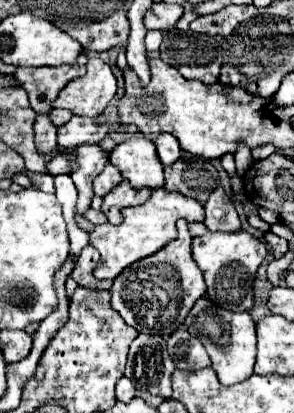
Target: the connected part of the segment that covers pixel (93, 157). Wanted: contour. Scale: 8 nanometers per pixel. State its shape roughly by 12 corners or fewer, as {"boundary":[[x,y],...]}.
{"boundary":[[100,144],[76,148],[78,216],[90,208],[92,178],[104,170],[108,152]]}

